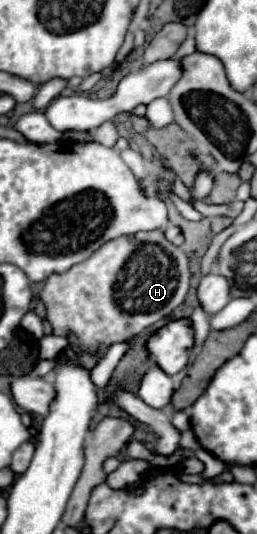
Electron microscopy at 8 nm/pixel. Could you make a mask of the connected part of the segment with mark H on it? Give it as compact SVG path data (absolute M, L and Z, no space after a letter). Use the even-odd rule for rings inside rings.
M162 231L136 233L132 237L120 237L102 245L88 261L74 265L66 273L56 273L46 279L40 299L46 305L46 321L52 325L52 333L60 337L76 335L86 353L96 355L102 347L112 343L124 343L134 339L146 327L168 317L186 297L190 287L190 265L186 253L172 245Z

